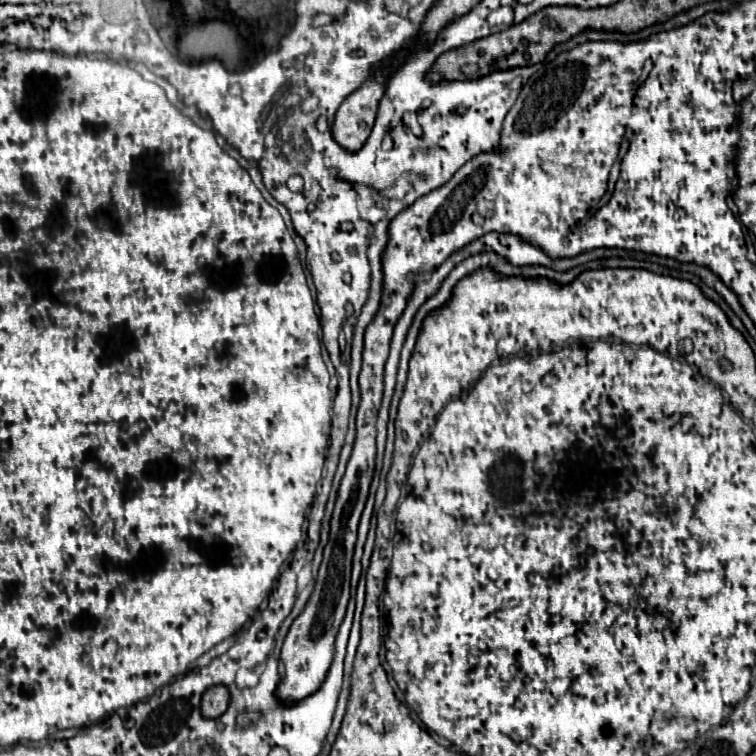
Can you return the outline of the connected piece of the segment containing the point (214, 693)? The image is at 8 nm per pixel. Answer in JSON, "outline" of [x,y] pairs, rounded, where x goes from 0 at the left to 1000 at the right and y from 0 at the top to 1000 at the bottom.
{"outline":[[[283,906],[267,919],[267,946],[286,951],[291,948],[304,927],[304,914],[299,906]]]}

